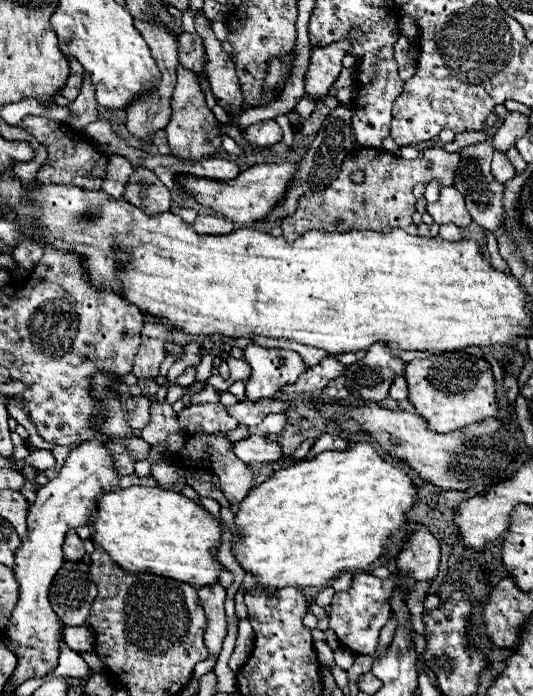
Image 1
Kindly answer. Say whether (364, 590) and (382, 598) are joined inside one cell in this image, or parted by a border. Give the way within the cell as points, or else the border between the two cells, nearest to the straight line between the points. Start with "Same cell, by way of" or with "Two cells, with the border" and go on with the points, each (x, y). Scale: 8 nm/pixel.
Same cell, by way of (373, 593)

